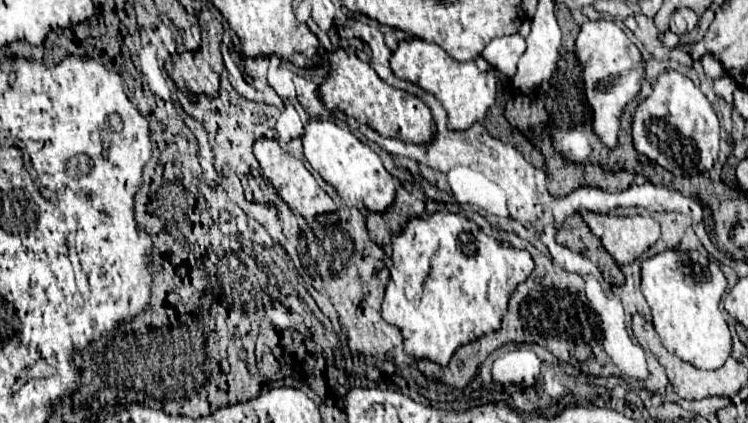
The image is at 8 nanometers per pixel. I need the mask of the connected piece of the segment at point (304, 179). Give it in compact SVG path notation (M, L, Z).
M257 139L255 141L255 147L253 147L253 153L265 173L265 177L273 183L275 191L281 195L281 199L291 207L293 213L299 213L301 217L315 217L315 215L321 215L321 213L329 213L335 209L335 203L333 199L317 185L315 177L305 169L305 165L295 159L291 153L283 151L277 143L277 139Z

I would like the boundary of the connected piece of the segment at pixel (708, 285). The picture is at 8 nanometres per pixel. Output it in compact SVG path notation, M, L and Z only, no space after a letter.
M663 251L641 263L641 287L651 307L653 327L667 351L699 369L719 369L731 355L731 333L721 311L727 279L717 263L707 259L705 267L697 251Z

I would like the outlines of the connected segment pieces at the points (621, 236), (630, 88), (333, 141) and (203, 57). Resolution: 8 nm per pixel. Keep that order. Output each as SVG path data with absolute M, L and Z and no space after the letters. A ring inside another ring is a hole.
M581 211L581 217L593 235L601 239L617 265L633 263L659 239L659 223L649 215L617 217Z
M587 21L577 37L577 57L583 67L585 95L593 107L593 131L607 147L617 145L619 117L625 105L639 93L643 81L643 65L639 49L627 39L623 29L611 21Z
M309 119L305 123L305 135L303 135L303 149L305 149L305 159L309 165L329 183L337 189L339 197L357 207L357 209L367 209L381 213L385 211L393 199L395 199L395 189L399 181L385 171L383 161L379 155L365 143L361 143L349 129L339 127L335 121L321 121L321 119Z
M203 39L197 51L183 51L169 55L165 61L167 75L183 93L203 93L215 97L219 89L219 75L225 69L219 51L219 41Z

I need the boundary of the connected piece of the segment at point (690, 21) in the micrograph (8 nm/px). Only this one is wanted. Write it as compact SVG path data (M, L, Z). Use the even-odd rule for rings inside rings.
M679 7L679 9L673 11L669 25L671 25L671 31L673 31L673 33L685 35L685 33L689 33L691 29L697 27L697 21L699 21L699 17L695 15L695 11L691 11L689 7Z

